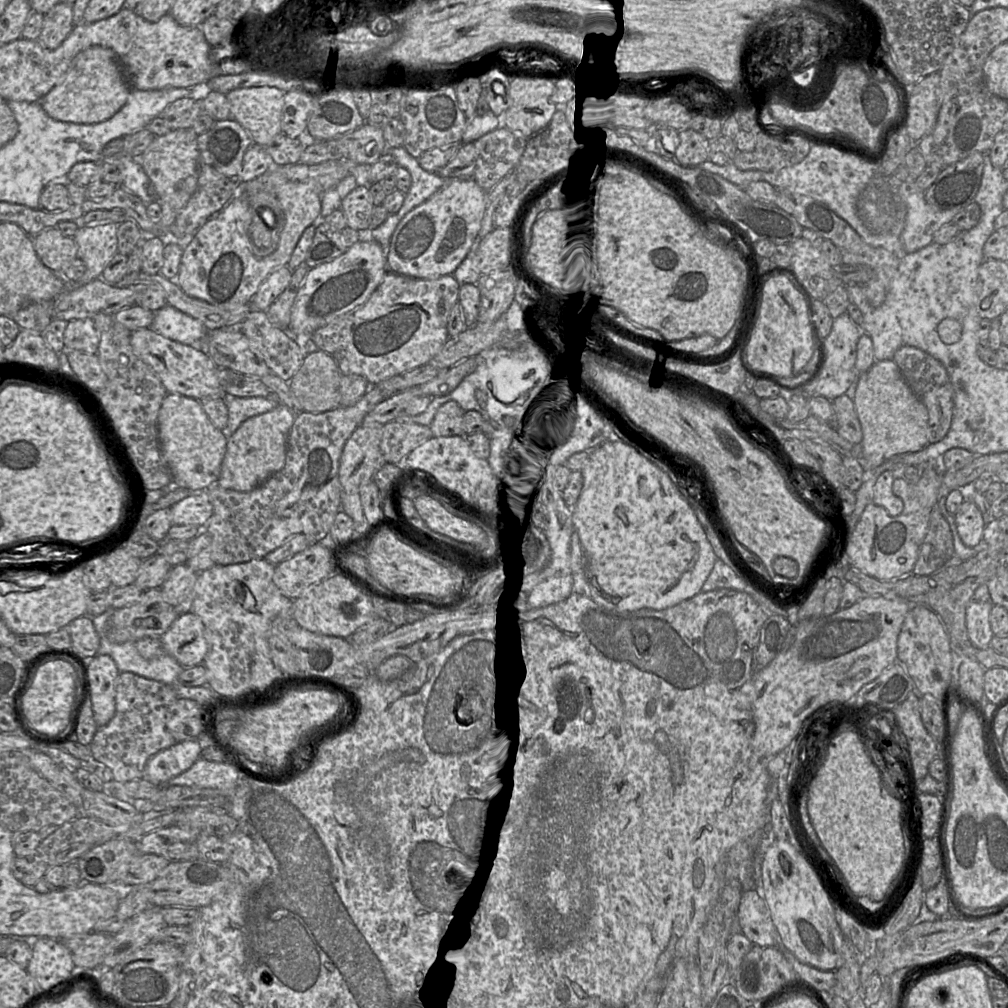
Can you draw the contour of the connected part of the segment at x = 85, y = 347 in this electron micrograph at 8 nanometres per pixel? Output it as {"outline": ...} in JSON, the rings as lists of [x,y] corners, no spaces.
{"outline":[[[91,318],[68,322],[64,333],[65,347],[88,354],[96,354],[101,334]]]}

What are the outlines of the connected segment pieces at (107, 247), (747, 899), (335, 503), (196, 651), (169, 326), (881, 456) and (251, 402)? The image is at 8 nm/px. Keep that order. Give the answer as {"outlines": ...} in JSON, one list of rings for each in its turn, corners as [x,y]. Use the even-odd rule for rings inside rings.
{"outlines":[[[[118,223],[86,224],[80,226],[73,236],[78,254],[87,269],[76,285],[84,285],[101,277],[103,270],[118,253]]],[[[747,891],[737,910],[739,930],[761,947],[781,947],[780,935],[773,923],[769,906],[755,891]]],[[[427,363],[372,385],[354,405],[339,406],[322,413],[299,412],[289,432],[286,461],[280,471],[249,492],[223,488],[218,484],[207,489],[208,500],[213,506],[213,514],[203,530],[211,537],[210,556],[214,565],[231,565],[263,559],[268,553],[282,546],[288,539],[297,534],[305,535],[311,543],[322,541],[329,534],[336,515],[341,511],[342,488],[338,479],[338,472],[346,441],[377,404],[401,391],[431,381],[440,372],[440,368]]],[[[193,612],[179,615],[160,639],[164,650],[182,667],[203,664],[208,651],[206,629]]],[[[169,305],[154,312],[154,320],[150,328],[182,344],[203,345],[203,349],[204,340],[210,332],[201,321]]],[[[893,360],[876,361],[868,371],[858,376],[853,402],[862,430],[862,440],[849,456],[855,457],[864,471],[877,468],[893,456],[918,452],[929,444],[928,411],[910,389]]],[[[226,396],[225,401],[228,406],[229,419],[227,426],[223,432],[230,436],[248,419],[272,411],[279,403],[275,396],[267,397],[233,397]]]]}

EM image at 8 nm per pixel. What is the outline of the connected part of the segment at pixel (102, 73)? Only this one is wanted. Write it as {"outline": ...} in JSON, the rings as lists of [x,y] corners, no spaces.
{"outline":[[[95,45],[75,57],[66,74],[39,102],[55,120],[93,124],[117,113],[127,102],[132,90],[116,54],[109,48]]]}

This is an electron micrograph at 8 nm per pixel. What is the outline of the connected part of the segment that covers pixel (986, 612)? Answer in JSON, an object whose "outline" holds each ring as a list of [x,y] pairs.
{"outline":[[[971,600],[966,608],[966,628],[972,644],[978,649],[988,648],[994,637],[990,625],[991,601]]]}

